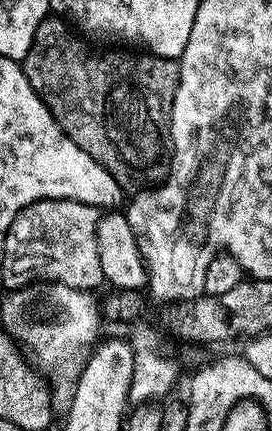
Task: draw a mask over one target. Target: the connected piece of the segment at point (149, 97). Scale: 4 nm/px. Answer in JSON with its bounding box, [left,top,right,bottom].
[21,16,179,188]

